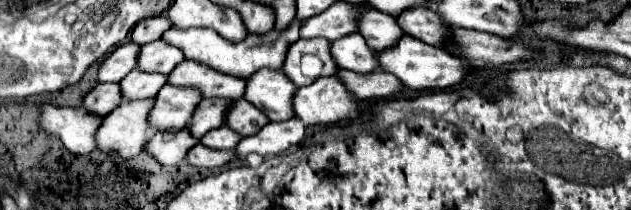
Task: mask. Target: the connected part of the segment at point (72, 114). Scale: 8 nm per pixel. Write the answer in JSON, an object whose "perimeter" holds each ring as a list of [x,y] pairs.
{"perimeter":[[[41,104],[37,112],[37,124],[51,136],[57,136],[65,148],[73,154],[89,154],[95,150],[95,130],[101,118],[89,114],[83,106],[59,108],[53,104]]]}

